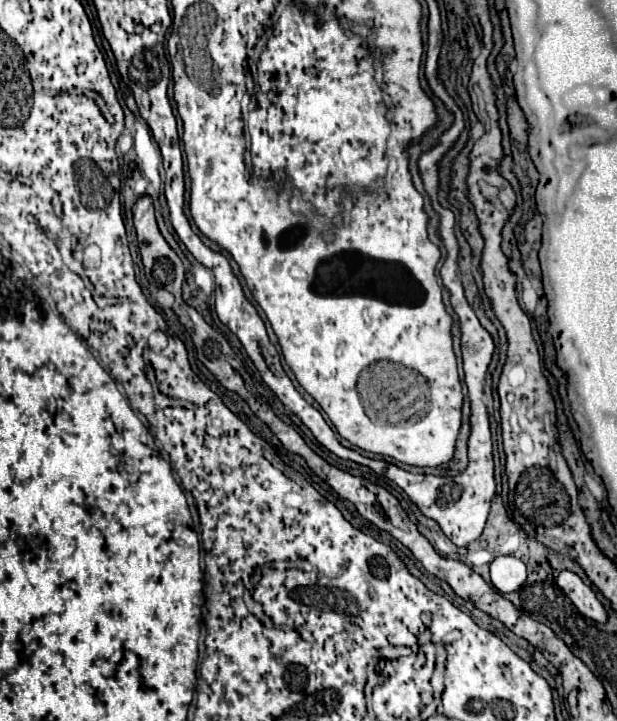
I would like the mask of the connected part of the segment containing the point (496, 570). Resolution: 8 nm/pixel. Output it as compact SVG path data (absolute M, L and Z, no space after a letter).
M501 555L491 563L491 583L497 591L509 593L521 589L527 579L527 567L513 555Z

